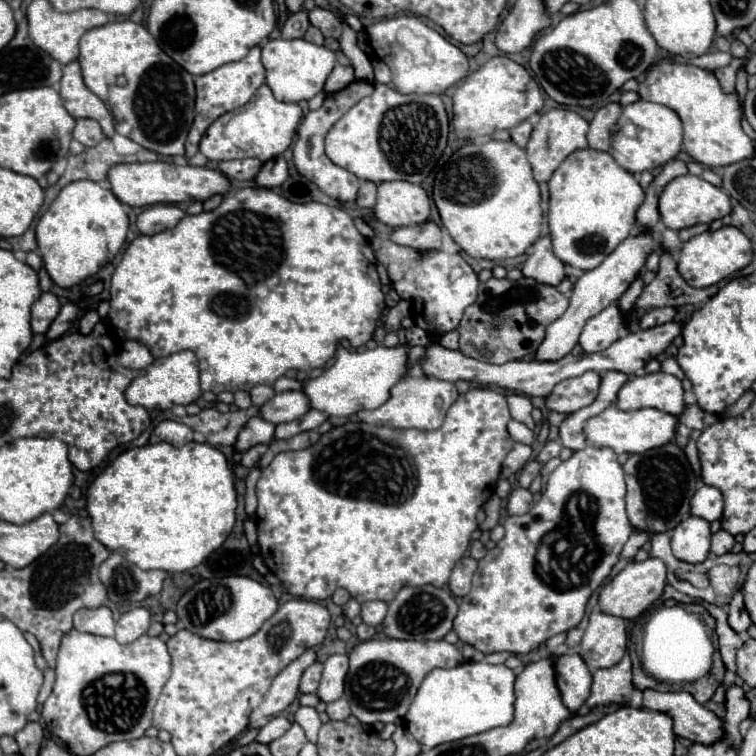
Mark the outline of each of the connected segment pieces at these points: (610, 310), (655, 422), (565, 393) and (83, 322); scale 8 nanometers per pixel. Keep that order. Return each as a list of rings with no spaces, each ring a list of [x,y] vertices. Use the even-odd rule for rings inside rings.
[[[618,303],[608,305],[598,315],[588,319],[580,335],[580,345],[584,353],[598,353],[610,347],[610,343],[614,343],[622,335],[622,325],[624,317]]]
[[[614,405],[604,409],[600,415],[590,417],[584,423],[582,433],[586,435],[586,441],[592,447],[610,447],[616,453],[642,453],[654,447],[660,447],[662,443],[670,443],[674,437],[678,417],[666,415],[658,409],[636,409],[636,411],[622,411]]]
[[[588,371],[580,377],[570,377],[554,387],[554,391],[546,397],[546,407],[558,413],[574,413],[582,407],[594,403],[598,395],[602,375],[596,371]]]
[[[88,311],[88,313],[80,319],[80,333],[82,333],[82,335],[90,335],[92,329],[94,329],[94,325],[96,325],[98,321],[100,321],[98,313],[96,313],[96,311]]]

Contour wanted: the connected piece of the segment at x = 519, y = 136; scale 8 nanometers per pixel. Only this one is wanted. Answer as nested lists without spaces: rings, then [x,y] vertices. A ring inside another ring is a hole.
[[[522,121],[520,125],[516,125],[510,135],[512,135],[512,141],[518,145],[518,147],[526,147],[528,139],[530,139],[530,133],[532,133],[532,125],[528,121]]]

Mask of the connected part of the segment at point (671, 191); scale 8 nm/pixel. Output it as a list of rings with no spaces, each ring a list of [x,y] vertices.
[[[682,175],[682,177],[670,181],[660,195],[662,221],[668,229],[674,229],[674,231],[680,231],[680,229],[686,229],[686,227],[692,227],[698,223],[712,223],[714,219],[722,219],[730,213],[732,213],[730,195],[726,191],[722,191],[720,187],[710,185],[702,177]]]

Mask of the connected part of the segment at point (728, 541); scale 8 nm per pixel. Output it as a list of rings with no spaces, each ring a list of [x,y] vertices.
[[[720,529],[718,533],[712,535],[712,553],[714,553],[714,555],[724,555],[724,553],[728,553],[728,551],[732,549],[732,545],[734,545],[734,537],[732,537],[728,531]]]

